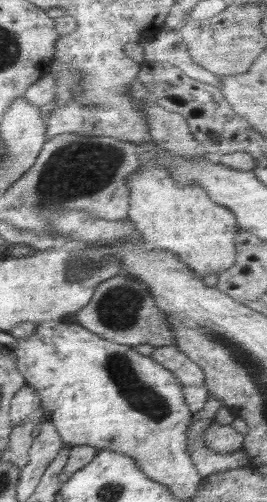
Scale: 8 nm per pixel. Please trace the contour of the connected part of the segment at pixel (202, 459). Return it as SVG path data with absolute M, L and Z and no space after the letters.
M209 395L204 406L191 415L190 424L186 430L187 451L192 458L192 465L201 477L234 469L242 469L248 463L246 449L243 447L230 453L217 453L206 447L204 433L210 423L215 422L218 410L223 407L222 401L214 395Z

